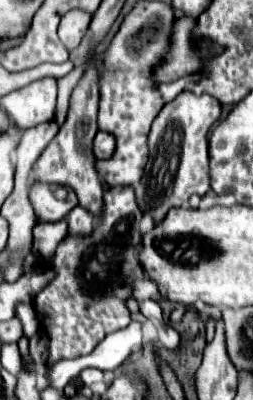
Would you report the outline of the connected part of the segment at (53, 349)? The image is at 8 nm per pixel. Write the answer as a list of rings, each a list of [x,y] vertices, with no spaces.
[[[111,187],[103,195],[103,211],[101,217],[95,221],[95,227],[89,235],[67,235],[59,245],[51,261],[45,265],[55,271],[55,277],[49,285],[45,285],[33,299],[37,319],[49,337],[49,359],[45,367],[45,375],[49,369],[61,361],[61,359],[75,359],[81,355],[91,353],[97,343],[117,329],[123,329],[131,323],[131,313],[127,309],[127,299],[133,297],[133,283],[143,277],[143,267],[137,261],[137,255],[141,253],[141,211],[135,203],[133,187]]]

